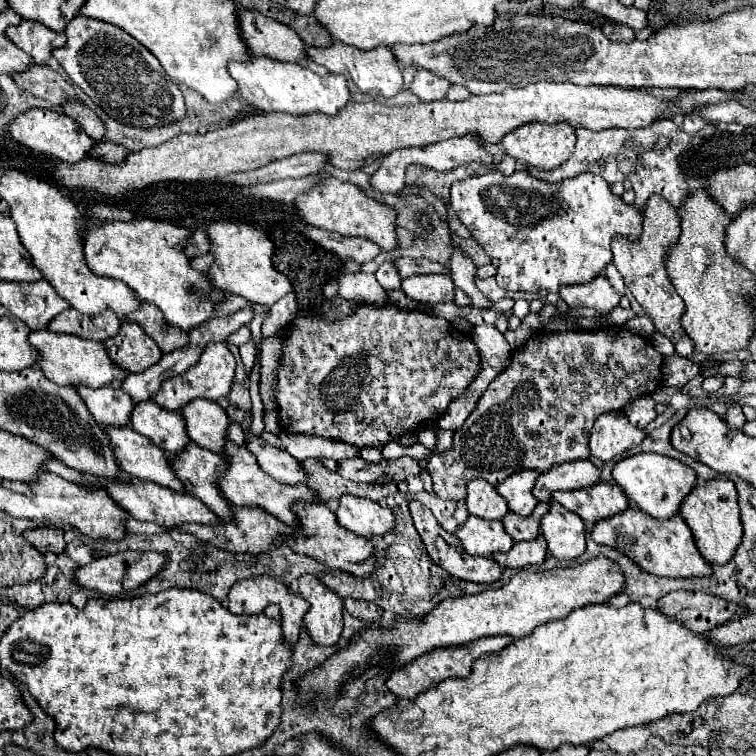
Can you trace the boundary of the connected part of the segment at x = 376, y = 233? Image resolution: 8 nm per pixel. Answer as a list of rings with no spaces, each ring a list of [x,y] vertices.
[[[329,178],[321,182],[317,188],[313,188],[309,194],[301,194],[295,200],[295,206],[301,214],[301,218],[317,228],[337,232],[343,236],[361,236],[371,242],[375,242],[381,250],[391,252],[399,248],[397,238],[397,212],[395,208],[377,202],[375,198],[367,196],[359,186],[351,182],[339,182],[337,178]]]

